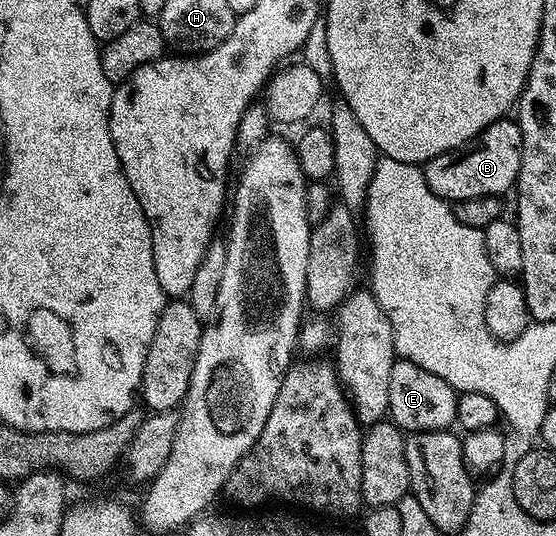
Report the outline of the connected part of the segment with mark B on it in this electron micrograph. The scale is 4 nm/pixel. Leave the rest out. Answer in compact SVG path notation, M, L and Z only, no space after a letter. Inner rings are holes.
M516 120L496 121L463 147L435 155L435 159L425 162L427 187L437 197L450 203L459 199L479 199L479 195L501 197L516 186L522 155L523 135Z

